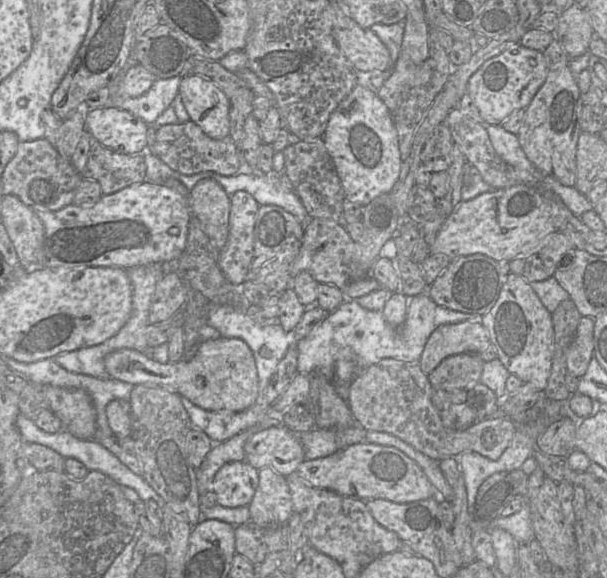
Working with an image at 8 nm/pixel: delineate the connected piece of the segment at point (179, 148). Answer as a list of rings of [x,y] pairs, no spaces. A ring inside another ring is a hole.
[[[191,120],[157,128],[151,153],[158,156],[172,170],[184,175],[213,171],[219,175],[232,176],[240,172],[244,164],[241,151],[231,137],[213,139]]]

